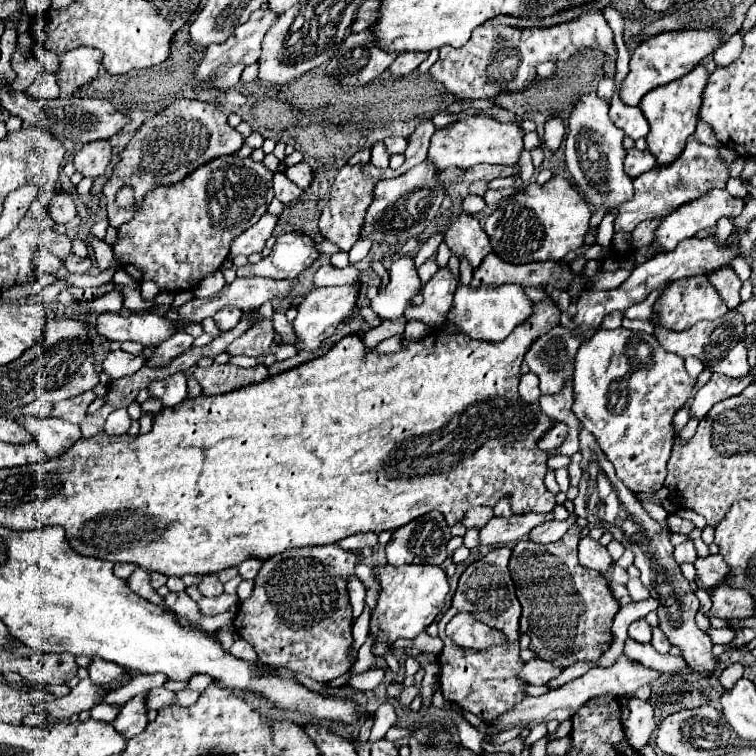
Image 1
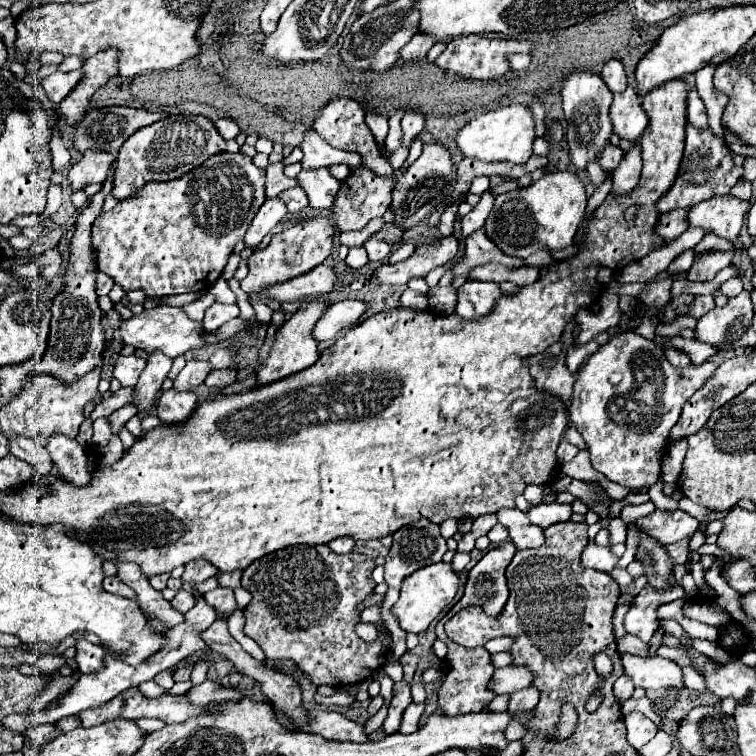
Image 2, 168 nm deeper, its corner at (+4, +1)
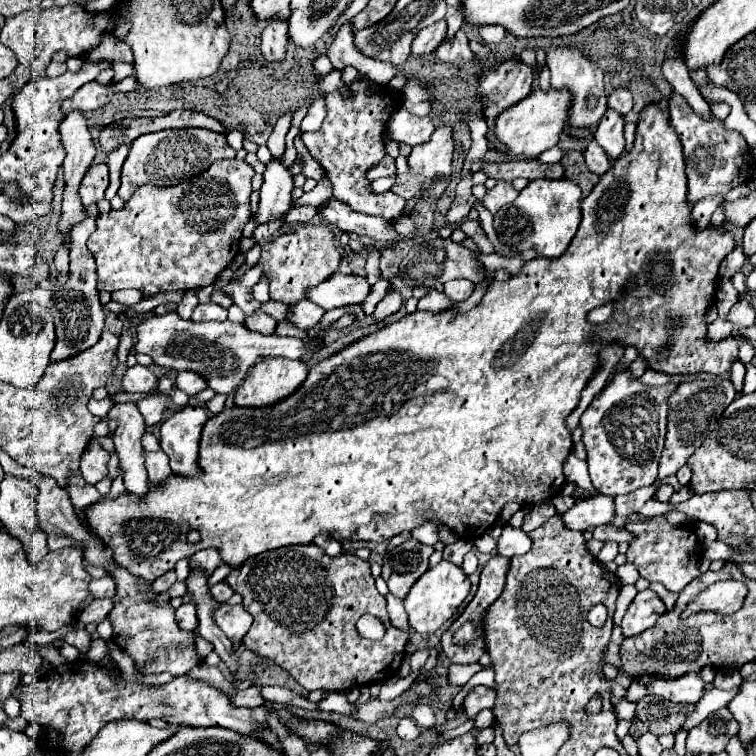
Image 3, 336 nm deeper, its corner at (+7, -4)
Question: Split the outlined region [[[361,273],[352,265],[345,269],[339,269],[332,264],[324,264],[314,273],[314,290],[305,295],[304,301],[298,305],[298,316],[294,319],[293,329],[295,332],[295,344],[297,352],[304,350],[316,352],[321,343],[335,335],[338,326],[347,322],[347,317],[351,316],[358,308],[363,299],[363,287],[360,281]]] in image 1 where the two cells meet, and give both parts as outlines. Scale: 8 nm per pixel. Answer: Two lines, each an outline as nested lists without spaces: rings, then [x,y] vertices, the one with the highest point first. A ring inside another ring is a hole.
[[[324,264],[314,273],[313,283],[316,289],[330,286],[350,285],[360,280],[361,273],[352,265],[339,269],[332,264]]]
[[[356,280],[355,283],[350,283],[350,285],[314,288],[305,295],[304,301],[298,305],[298,316],[291,323],[295,332],[295,339],[297,339],[295,344],[297,352],[301,350],[316,352],[323,341],[335,335],[337,329],[339,329],[338,326],[347,322],[347,317],[351,316],[360,305],[361,301],[358,302],[358,299],[360,299],[360,296],[363,299],[362,290],[361,281]]]

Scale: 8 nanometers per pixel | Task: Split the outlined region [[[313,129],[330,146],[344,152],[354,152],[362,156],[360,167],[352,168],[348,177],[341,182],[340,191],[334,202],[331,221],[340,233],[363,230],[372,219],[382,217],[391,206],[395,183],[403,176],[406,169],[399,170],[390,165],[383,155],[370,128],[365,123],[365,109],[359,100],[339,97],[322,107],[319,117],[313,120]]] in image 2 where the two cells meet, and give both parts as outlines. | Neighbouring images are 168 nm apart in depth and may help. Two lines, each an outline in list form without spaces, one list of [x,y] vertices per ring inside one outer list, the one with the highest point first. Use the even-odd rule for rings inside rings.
[[[339,97],[331,100],[326,106],[322,107],[319,117],[313,120],[312,128],[330,146],[344,152],[360,154],[362,156],[360,167],[371,170],[371,173],[380,178],[393,178],[395,169],[383,155],[382,146],[378,145],[370,128],[365,123],[365,109],[363,109],[359,100],[349,97]]]
[[[364,167],[352,168],[348,177],[341,182],[340,191],[334,202],[331,221],[340,233],[363,230],[372,219],[382,217],[387,208],[391,206],[392,192],[395,183],[403,176],[406,169],[401,167],[394,173],[393,178],[380,178]]]

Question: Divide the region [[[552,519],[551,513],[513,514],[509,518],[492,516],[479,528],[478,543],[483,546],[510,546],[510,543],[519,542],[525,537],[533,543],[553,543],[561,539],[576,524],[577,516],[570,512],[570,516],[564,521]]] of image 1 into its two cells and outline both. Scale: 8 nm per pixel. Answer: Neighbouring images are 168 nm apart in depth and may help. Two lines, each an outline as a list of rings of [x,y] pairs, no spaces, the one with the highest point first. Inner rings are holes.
[[[570,512],[570,516],[564,521],[550,520],[545,523],[539,523],[529,533],[528,540],[533,543],[547,544],[561,539],[573,525],[576,524],[577,516]]]
[[[551,513],[525,515],[513,514],[512,517],[504,518],[492,516],[483,527],[479,528],[478,543],[483,546],[498,545],[510,546],[514,541],[523,540],[539,523],[552,520]]]

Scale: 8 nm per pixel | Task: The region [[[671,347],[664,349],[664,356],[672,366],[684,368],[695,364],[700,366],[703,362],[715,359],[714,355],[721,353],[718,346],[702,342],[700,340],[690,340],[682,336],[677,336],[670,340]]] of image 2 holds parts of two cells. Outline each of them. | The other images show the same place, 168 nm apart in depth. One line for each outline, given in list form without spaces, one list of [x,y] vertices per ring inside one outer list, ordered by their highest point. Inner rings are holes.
[[[677,336],[670,340],[671,347],[684,351],[689,354],[691,364],[695,366],[700,366],[703,362],[707,362],[715,359],[714,355],[721,353],[721,349],[718,346],[708,344],[707,342],[702,342],[700,340],[690,340],[689,338],[684,338],[682,336]]]
[[[674,347],[664,349],[663,351],[665,358],[668,359],[668,362],[672,363],[672,366],[684,368],[691,363],[689,354],[686,354],[684,351]]]

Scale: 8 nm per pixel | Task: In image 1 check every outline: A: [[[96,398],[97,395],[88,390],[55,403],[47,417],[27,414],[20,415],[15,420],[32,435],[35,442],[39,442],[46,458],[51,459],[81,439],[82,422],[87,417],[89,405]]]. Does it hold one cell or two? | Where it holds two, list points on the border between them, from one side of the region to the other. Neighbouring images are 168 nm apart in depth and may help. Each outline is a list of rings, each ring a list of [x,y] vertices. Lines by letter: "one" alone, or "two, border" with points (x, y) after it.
A: two, border (49, 416), (55, 416), (81, 425)

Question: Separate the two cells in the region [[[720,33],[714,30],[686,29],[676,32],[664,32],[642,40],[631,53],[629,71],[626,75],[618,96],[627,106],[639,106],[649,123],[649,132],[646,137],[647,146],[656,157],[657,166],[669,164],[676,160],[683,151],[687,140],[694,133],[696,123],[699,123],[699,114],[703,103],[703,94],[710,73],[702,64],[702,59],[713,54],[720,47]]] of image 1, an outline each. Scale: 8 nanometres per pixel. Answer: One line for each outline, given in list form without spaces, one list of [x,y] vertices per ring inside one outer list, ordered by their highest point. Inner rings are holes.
[[[702,29],[664,32],[642,40],[642,43],[631,53],[630,69],[618,91],[620,100],[627,106],[639,106],[640,100],[648,91],[684,77],[708,54],[713,54],[720,44],[718,31]]]
[[[700,62],[684,77],[648,91],[640,100],[640,110],[649,123],[649,132],[646,137],[647,149],[656,157],[657,166],[663,166],[663,164],[669,164],[671,160],[676,160],[687,140],[694,133],[696,123],[699,123],[704,89],[711,75],[706,70]]]

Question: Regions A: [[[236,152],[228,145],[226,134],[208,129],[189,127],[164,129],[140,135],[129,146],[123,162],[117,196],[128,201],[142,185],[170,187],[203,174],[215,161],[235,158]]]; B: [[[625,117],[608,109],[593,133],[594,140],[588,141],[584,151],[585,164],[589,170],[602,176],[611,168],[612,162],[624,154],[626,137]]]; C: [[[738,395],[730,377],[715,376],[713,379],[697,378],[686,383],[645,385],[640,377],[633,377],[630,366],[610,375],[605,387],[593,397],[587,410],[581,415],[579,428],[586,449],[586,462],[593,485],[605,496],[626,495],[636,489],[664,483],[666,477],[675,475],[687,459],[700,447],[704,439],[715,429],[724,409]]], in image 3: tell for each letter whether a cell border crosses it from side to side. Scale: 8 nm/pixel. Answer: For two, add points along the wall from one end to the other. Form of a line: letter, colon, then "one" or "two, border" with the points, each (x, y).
A: one
B: two, border (593, 140), (604, 150), (613, 160)
C: two, border (678, 386), (667, 400), (669, 404), (667, 429), (662, 451), (658, 458), (655, 482)

